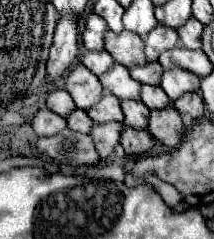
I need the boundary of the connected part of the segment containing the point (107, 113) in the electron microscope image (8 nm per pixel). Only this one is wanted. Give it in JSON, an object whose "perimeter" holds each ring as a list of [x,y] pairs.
{"perimeter":[[[104,94],[104,98],[94,106],[90,108],[88,116],[96,122],[96,124],[106,124],[106,122],[122,122],[124,120],[124,114],[120,110],[120,100],[116,96],[110,96]]]}

